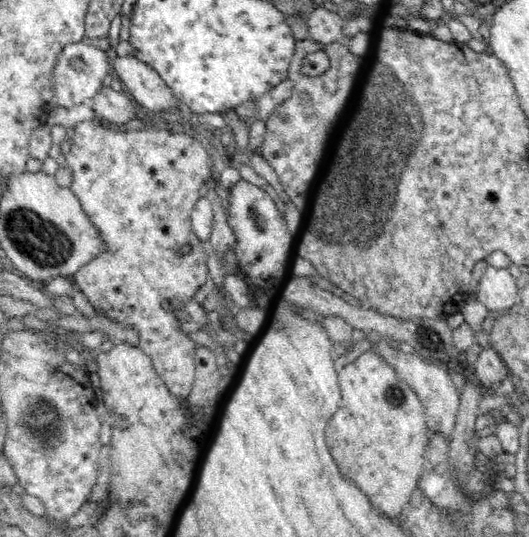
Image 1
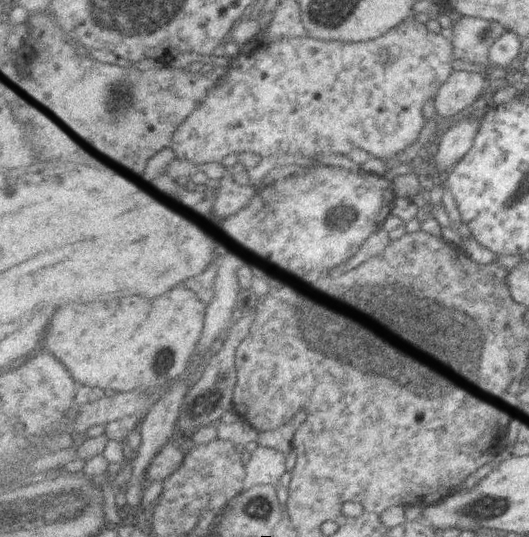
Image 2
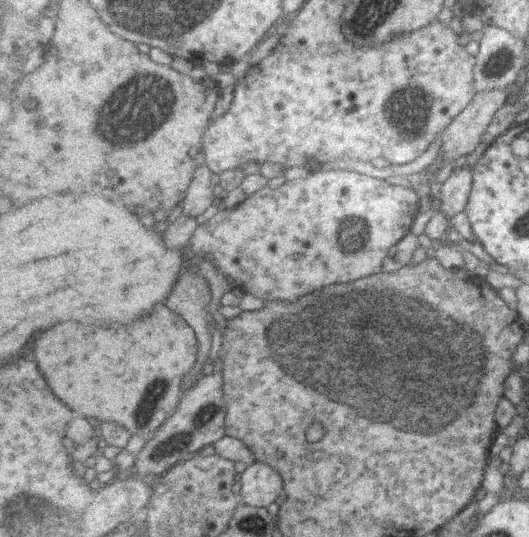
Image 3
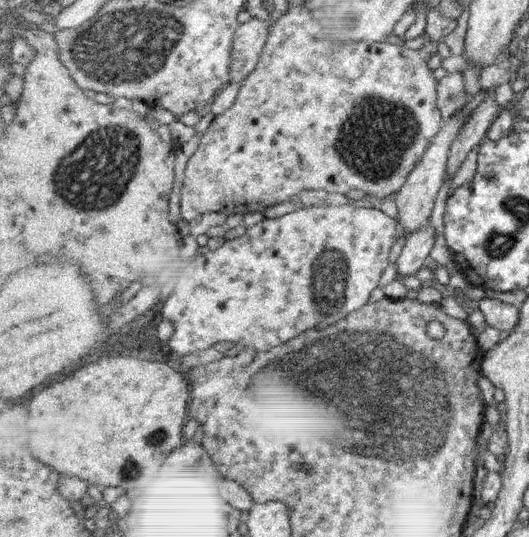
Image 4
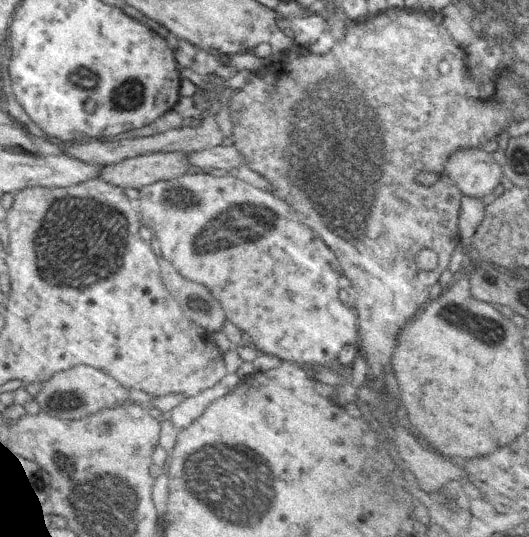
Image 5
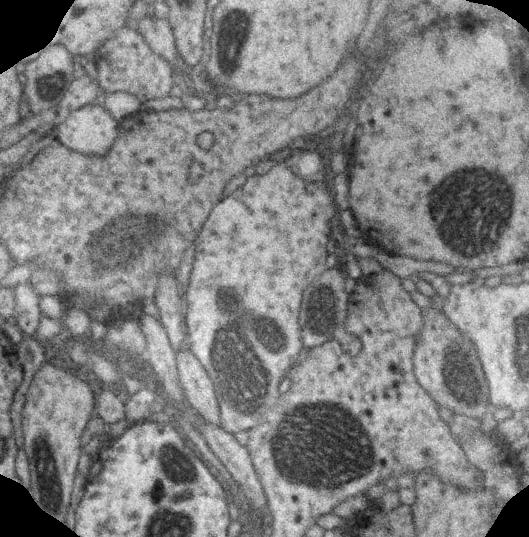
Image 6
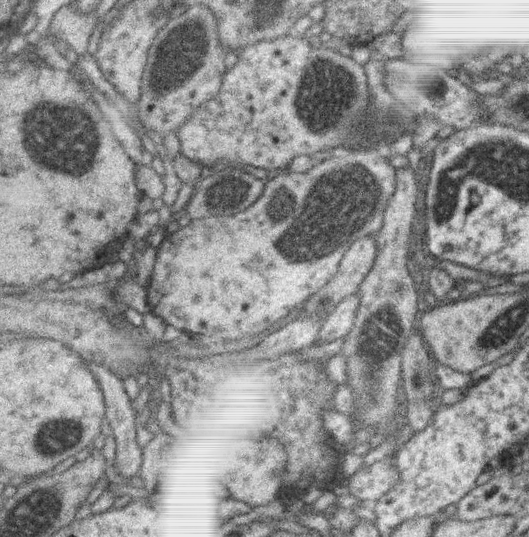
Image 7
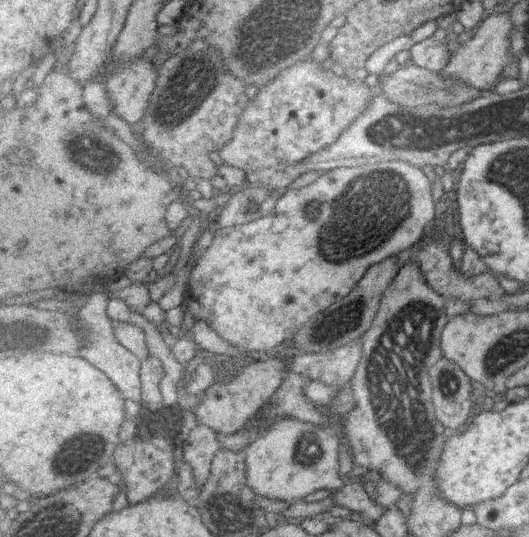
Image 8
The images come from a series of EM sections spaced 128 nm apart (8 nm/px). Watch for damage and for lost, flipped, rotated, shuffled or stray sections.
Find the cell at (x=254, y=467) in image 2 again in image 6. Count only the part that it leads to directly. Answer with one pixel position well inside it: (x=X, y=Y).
(x=90, y=131)

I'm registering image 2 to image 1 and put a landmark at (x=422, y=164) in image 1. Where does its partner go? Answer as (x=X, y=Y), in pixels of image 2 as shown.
(x=391, y=392)

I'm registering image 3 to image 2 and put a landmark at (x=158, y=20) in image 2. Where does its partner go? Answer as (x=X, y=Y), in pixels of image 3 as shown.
(x=183, y=22)

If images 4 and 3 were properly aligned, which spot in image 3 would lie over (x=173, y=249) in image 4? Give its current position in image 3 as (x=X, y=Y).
(x=197, y=200)

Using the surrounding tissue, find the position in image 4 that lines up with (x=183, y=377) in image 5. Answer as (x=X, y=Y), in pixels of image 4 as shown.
(x=208, y=171)

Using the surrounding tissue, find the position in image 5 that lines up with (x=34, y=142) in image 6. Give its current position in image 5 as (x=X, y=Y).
(x=473, y=109)

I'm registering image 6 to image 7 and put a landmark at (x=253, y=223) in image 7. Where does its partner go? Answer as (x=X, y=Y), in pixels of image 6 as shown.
(x=280, y=304)

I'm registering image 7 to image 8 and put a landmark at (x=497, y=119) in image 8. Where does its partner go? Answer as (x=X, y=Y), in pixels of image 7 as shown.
(x=468, y=114)

